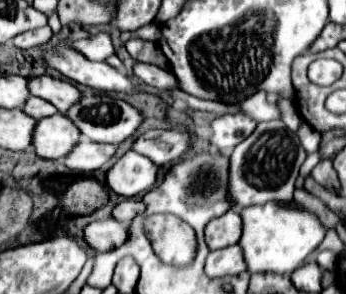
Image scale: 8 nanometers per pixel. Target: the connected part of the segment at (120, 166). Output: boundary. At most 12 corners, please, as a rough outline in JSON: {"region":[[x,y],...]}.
{"region":[[127,151],[105,173],[123,197],[147,193],[157,165]]}

